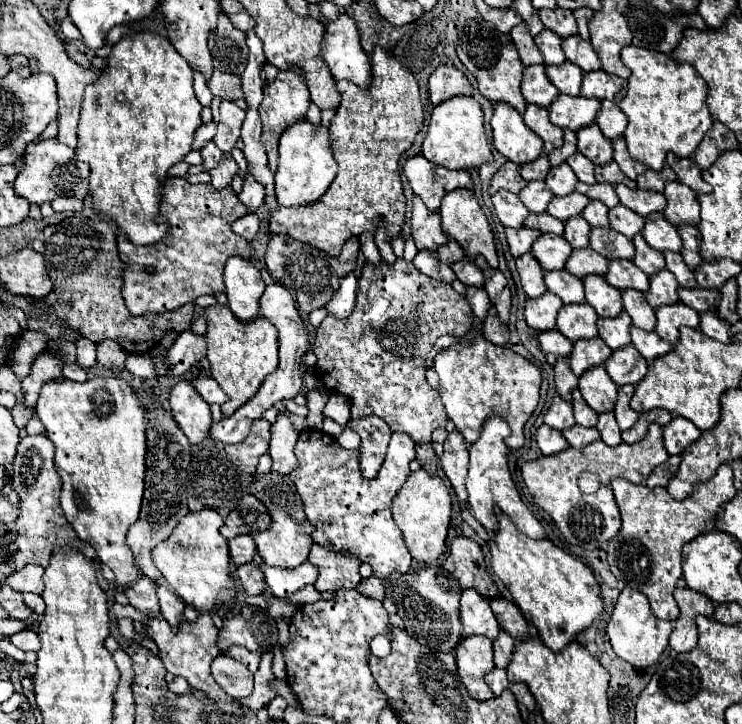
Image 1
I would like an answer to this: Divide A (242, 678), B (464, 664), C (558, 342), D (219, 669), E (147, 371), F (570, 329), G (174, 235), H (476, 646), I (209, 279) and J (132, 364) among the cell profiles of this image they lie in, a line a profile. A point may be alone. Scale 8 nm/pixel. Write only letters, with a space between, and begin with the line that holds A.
A D
B H
C
E J
F
G I

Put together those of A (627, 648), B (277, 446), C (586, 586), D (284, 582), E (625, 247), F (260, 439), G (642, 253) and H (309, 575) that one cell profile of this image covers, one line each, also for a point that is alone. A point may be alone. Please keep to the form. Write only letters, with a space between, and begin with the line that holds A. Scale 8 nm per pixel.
A
B
C
D H
E
F
G

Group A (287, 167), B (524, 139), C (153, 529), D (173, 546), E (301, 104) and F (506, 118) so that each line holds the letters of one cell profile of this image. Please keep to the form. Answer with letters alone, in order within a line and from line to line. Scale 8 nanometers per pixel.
A
B F
C
D
E

